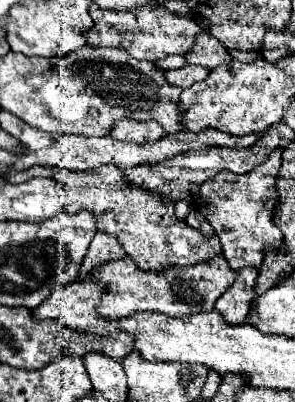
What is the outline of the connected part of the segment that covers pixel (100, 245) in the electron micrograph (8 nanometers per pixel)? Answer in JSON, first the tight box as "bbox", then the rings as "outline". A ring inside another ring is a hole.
{"bbox":[80,232,126,278],"outline":[[[98,232],[90,242],[88,254],[84,256],[84,262],[80,268],[80,278],[84,278],[94,266],[100,266],[102,262],[124,258],[124,256],[126,254],[122,254],[122,248],[118,246],[118,242],[114,242],[114,238],[110,238],[110,234]]]}

